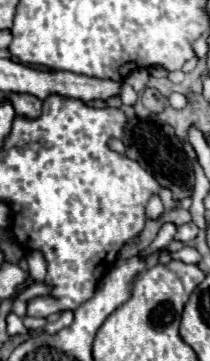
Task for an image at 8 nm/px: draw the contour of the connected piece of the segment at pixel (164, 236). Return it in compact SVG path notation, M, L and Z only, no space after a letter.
M164 224L162 228L160 228L160 232L158 232L158 236L156 236L156 240L150 244L150 248L148 250L144 250L142 254L152 254L152 252L156 252L156 250L160 250L160 248L164 248L172 238L174 238L174 234L176 234L176 226L174 224Z

